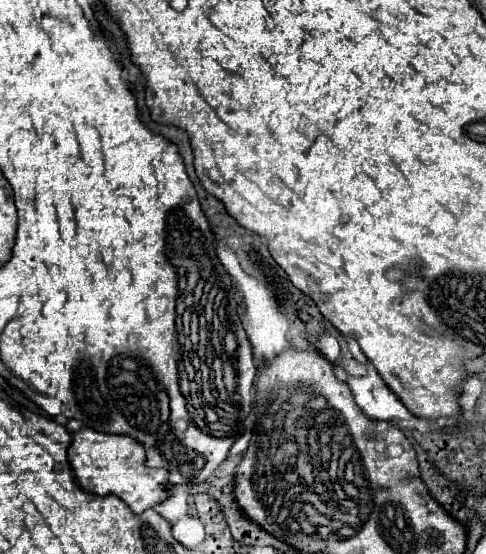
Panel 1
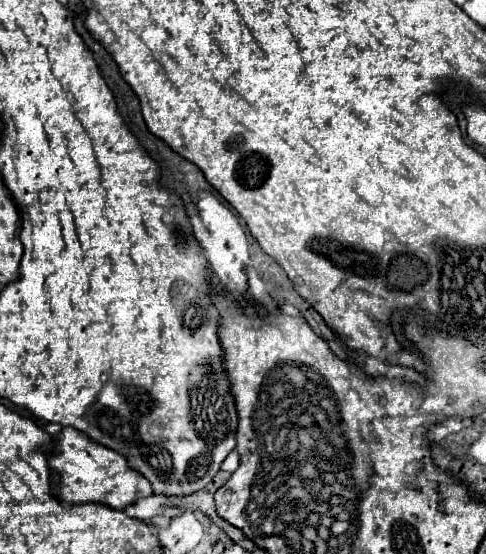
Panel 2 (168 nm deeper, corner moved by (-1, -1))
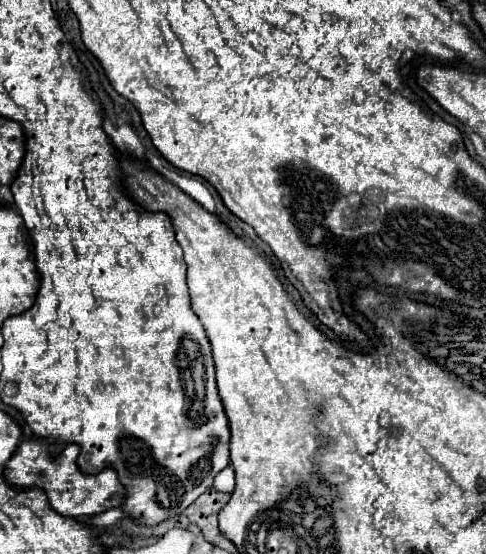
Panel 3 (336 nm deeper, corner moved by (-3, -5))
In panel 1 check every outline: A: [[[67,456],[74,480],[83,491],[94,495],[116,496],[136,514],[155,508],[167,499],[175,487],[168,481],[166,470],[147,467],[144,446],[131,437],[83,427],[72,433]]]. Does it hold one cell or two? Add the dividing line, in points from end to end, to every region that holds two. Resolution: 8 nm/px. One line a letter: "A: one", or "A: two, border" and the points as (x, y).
A: one

